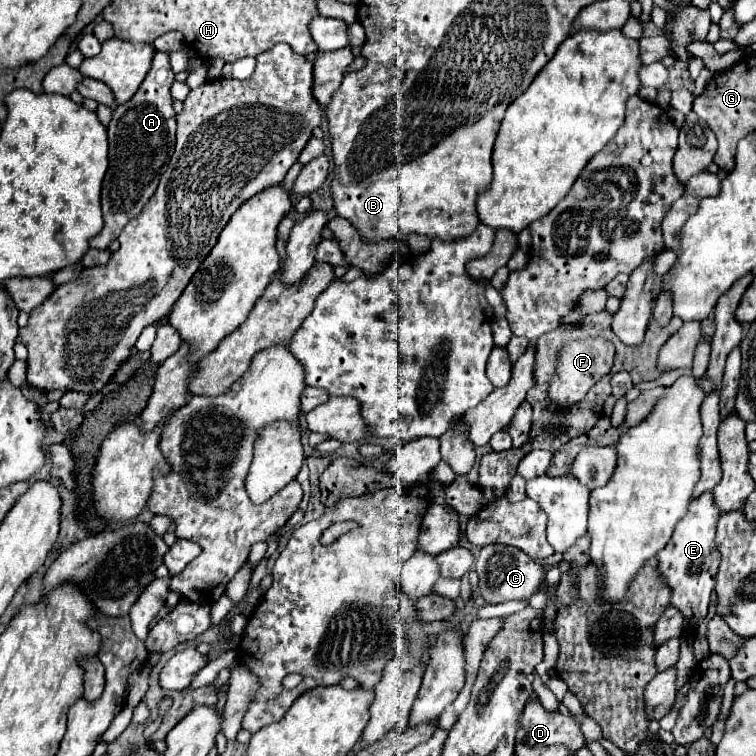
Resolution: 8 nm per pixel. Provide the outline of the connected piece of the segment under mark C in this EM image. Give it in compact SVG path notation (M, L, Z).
M506 545L482 547L480 557L474 563L474 569L480 577L480 583L478 583L480 595L490 605L498 605L498 603L514 601L514 599L528 599L532 593L538 591L542 577L544 577L540 563L536 563L532 557L526 557L526 553L522 553L518 549L510 549Z

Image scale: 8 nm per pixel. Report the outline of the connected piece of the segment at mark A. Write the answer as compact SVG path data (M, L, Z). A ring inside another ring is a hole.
M156 53L152 67L148 71L146 79L142 81L140 89L136 91L136 95L128 103L118 105L114 111L114 117L108 125L108 143L110 143L108 159L110 159L110 165L108 165L108 171L106 171L104 183L102 183L104 229L96 237L90 239L90 247L94 247L94 249L108 249L110 241L114 241L122 233L122 229L130 221L130 217L138 215L142 211L144 203L148 203L148 199L154 195L162 173L168 167L168 161L170 161L172 151L174 151L174 141L176 141L176 137L174 137L176 135L176 119L174 119L176 113L172 109L172 97L170 97L172 81L174 81L174 73L172 73L170 63L168 63L168 53Z

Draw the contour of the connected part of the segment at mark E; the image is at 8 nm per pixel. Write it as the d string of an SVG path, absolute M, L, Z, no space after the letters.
M712 493L694 499L688 513L678 521L670 543L656 555L662 583L670 587L670 605L684 615L684 637L694 639L696 629L708 615L710 597L714 593L714 577L718 573L718 549L714 545L718 509L714 509Z

